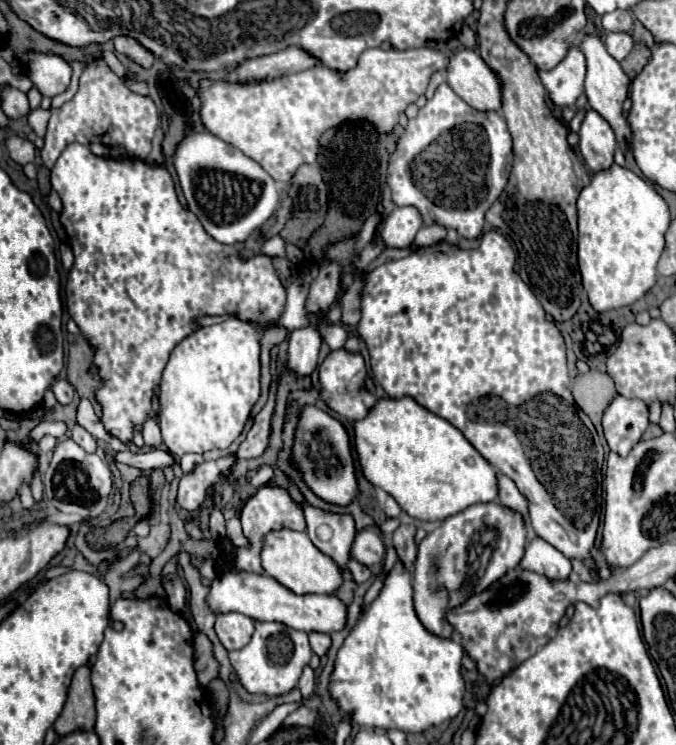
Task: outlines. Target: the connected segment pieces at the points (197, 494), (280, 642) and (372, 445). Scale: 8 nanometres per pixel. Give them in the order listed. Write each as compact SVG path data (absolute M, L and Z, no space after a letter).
M227 455L217 461L203 461L197 469L189 475L183 475L179 481L177 503L187 511L197 511L205 501L205 491L221 483L221 473L229 471L235 463L233 455Z
M255 621L255 633L251 643L239 651L231 651L229 659L231 659L231 665L235 667L235 673L241 685L249 693L261 693L269 697L289 695L297 687L303 667L309 665L311 661L309 635L305 631L291 629L283 623Z
M381 397L367 417L353 421L355 451L369 483L387 491L413 519L437 521L475 503L497 499L495 469L449 421L421 407L413 397Z

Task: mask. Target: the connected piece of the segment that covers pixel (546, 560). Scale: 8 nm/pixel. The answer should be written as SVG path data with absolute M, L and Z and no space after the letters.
M533 537L529 541L521 567L549 579L567 579L571 575L571 561L541 537Z

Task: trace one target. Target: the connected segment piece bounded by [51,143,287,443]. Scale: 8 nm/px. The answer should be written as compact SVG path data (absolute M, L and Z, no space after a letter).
M71 143L61 157L57 159L57 163L51 169L51 187L59 193L61 203L63 203L63 211L59 215L61 225L65 227L67 235L71 237L71 249L75 255L75 269L71 267L69 271L69 279L67 279L67 287L65 287L65 297L67 297L67 311L71 315L71 319L79 325L83 339L87 341L89 347L93 347L93 365L99 371L99 379L101 379L101 387L95 393L95 399L101 405L101 423L107 429L107 433L111 433L111 437L119 439L121 443L129 443L133 439L135 433L143 431L145 419L155 419L157 413L153 409L153 397L159 397L159 383L161 383L161 373L163 367L169 359L171 349L183 341L187 335L191 335L193 331L197 331L201 325L197 323L199 317L205 315L235 315L237 319L249 323L249 325L271 325L277 323L285 311L285 287L281 283L281 279L277 277L277 271L273 267L272 259L263 253L257 253L253 257L243 257L241 255L241 243L233 243L233 247L225 247L223 243L217 243L213 237L209 237L209 233L201 227L201 221L179 203L177 195L175 195L175 187L173 187L173 179L169 175L169 171L165 167L141 161L141 159L113 159L113 157L97 157L89 151L87 145L81 143Z

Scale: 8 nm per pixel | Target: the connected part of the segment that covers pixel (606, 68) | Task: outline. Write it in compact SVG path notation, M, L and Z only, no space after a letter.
M585 35L583 41L581 41L581 49L585 53L585 59L587 59L587 75L585 75L585 95L587 95L587 101L589 101L589 107L595 109L615 131L615 139L617 139L617 145L623 153L629 153L631 151L631 127L629 127L629 121L627 117L623 115L623 101L627 97L627 85L631 83L629 77L623 73L619 61L615 61L605 45L597 39L597 37L591 37L591 35Z

